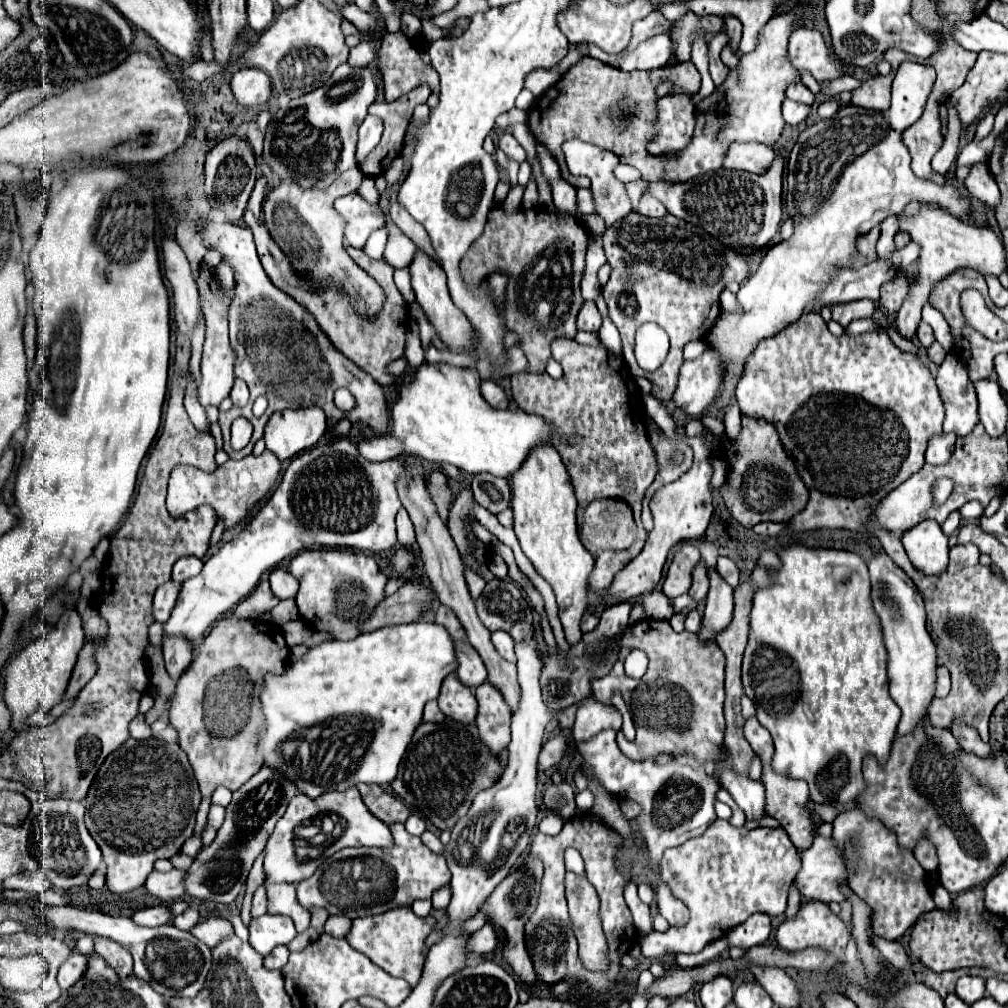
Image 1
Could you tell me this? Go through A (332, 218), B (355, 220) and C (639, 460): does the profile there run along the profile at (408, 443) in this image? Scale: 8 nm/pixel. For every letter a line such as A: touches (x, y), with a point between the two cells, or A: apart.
A: apart
B: apart
C: touches (540, 417)

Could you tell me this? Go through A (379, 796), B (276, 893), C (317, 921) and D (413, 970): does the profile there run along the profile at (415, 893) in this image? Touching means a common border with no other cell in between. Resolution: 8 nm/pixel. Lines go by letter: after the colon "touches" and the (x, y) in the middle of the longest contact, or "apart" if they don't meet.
A: touches (396, 821)
B: touches (298, 900)
C: touches (321, 908)
D: touches (381, 912)

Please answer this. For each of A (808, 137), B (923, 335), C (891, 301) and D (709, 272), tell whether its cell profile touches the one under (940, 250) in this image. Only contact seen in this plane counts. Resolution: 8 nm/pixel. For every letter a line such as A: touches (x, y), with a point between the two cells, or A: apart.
A: touches (942, 209)
B: touches (916, 329)
C: touches (903, 300)
D: apart

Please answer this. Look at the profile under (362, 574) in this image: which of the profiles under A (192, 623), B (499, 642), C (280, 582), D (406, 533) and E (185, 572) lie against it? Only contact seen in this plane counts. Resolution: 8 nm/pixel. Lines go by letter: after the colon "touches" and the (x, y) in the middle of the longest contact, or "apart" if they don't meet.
A: touches (332, 549)
B: apart
C: touches (295, 578)
D: apart
E: apart

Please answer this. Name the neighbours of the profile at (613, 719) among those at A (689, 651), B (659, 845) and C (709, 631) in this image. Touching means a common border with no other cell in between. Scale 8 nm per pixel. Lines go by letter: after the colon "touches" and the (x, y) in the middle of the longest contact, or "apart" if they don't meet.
A: touches (600, 701)
B: touches (596, 734)
C: apart

